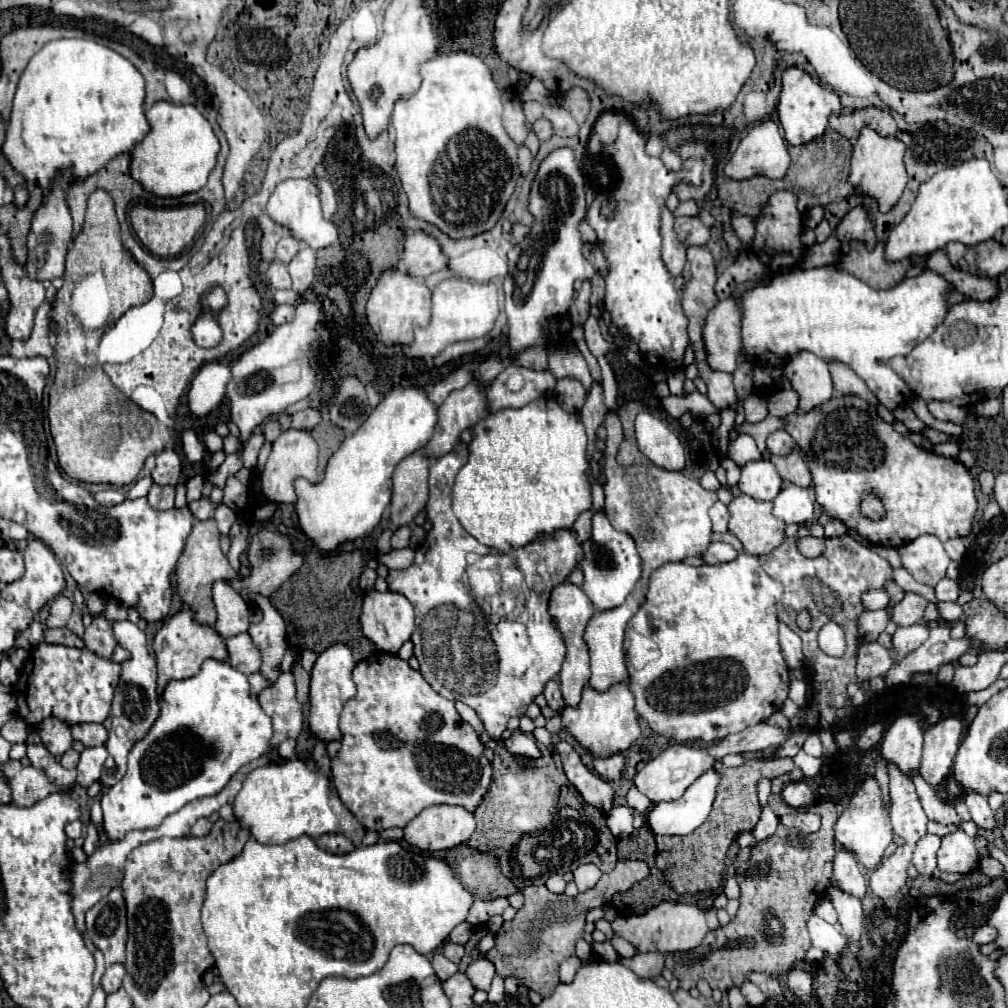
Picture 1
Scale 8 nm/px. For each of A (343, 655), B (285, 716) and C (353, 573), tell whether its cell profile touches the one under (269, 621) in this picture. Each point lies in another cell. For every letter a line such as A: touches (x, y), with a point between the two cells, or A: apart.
A: apart
B: touches (277, 679)
C: touches (281, 618)

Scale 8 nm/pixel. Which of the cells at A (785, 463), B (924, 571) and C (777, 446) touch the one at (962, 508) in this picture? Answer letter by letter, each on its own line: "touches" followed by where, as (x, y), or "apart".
A: touches (806, 465)
B: touches (920, 536)
C: touches (790, 435)

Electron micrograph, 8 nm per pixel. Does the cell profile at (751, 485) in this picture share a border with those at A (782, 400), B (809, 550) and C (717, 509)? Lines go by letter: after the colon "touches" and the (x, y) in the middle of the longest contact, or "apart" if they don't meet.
A: apart
B: apart
C: apart

